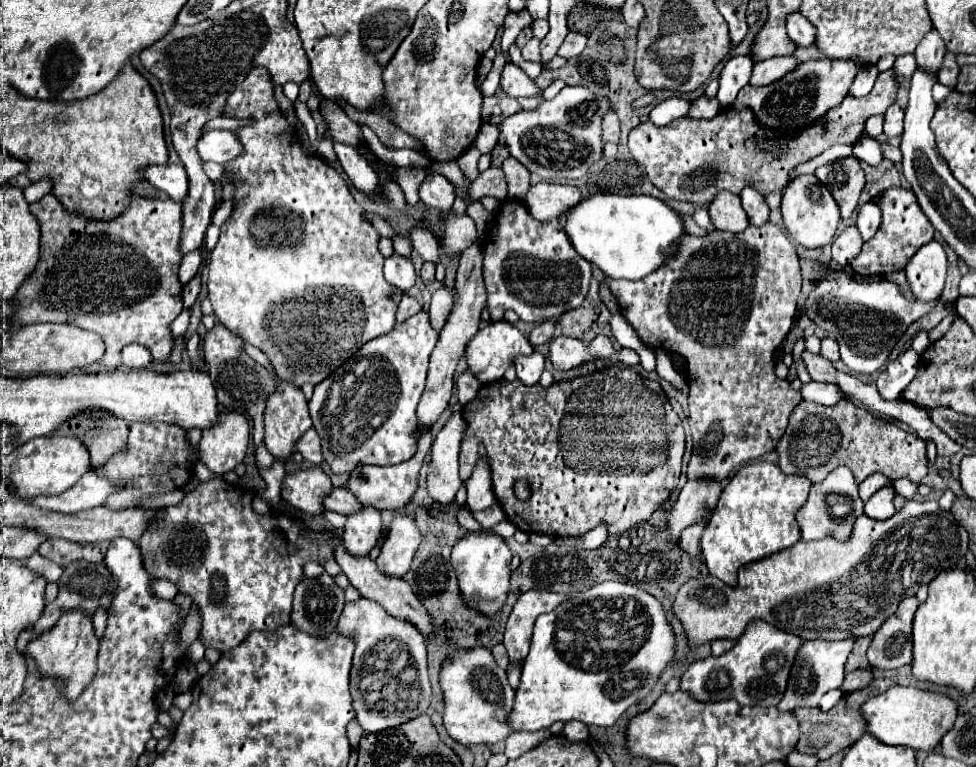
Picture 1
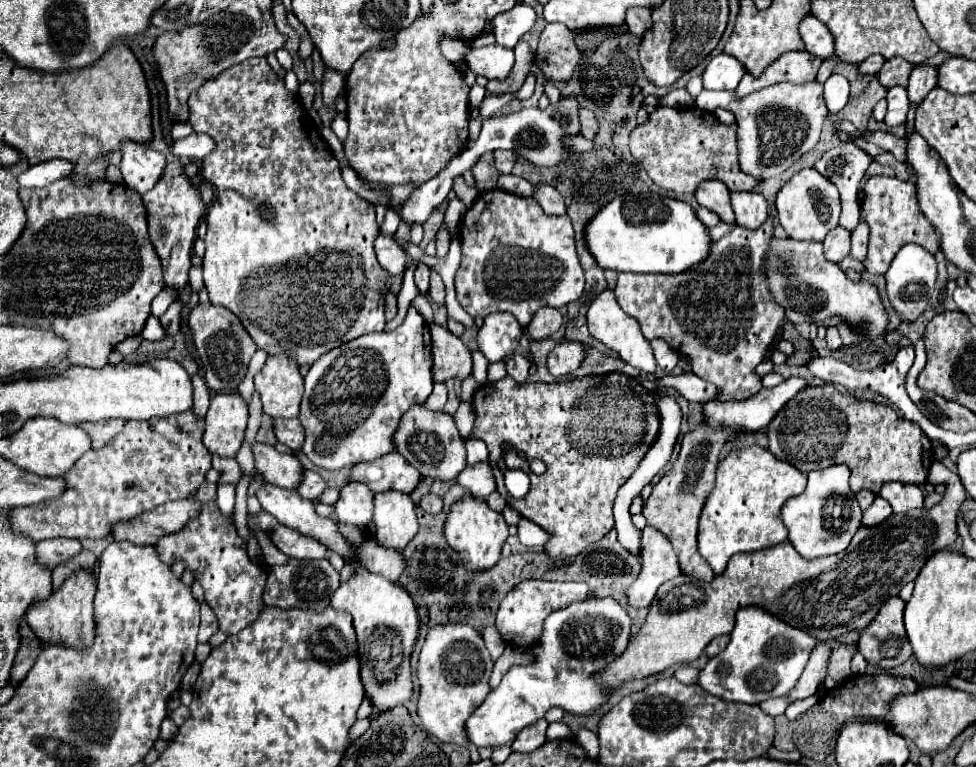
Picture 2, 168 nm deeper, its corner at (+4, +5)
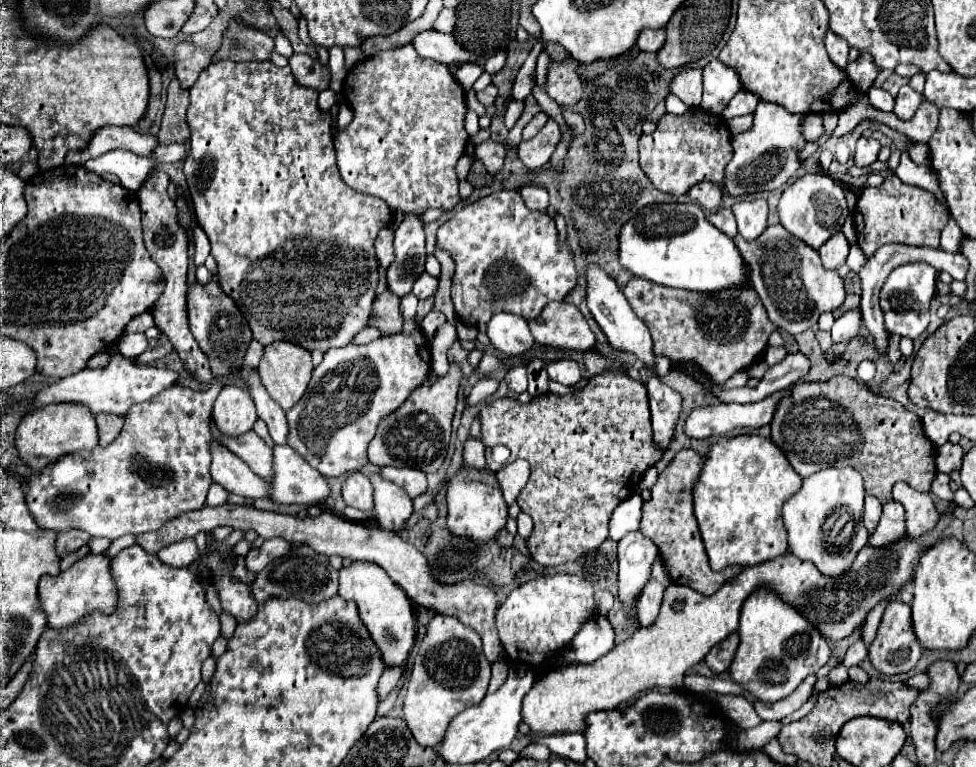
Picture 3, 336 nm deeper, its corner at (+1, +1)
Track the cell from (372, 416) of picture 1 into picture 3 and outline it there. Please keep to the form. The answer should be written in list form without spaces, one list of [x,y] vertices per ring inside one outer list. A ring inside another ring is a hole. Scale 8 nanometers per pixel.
[[[413,293],[401,297],[399,309],[403,311],[403,331],[381,337],[367,345],[351,343],[347,347],[327,351],[323,361],[313,369],[305,395],[291,411],[287,411],[287,419],[291,427],[289,447],[293,447],[321,475],[339,477],[339,475],[361,471],[369,463],[367,447],[375,437],[375,429],[379,427],[379,421],[383,421],[387,413],[395,413],[395,409],[399,409],[399,405],[403,405],[403,401],[407,401],[407,397],[427,379],[431,369],[431,351],[429,351],[427,337],[423,335],[423,331],[417,327],[415,321],[418,302],[419,299]]]

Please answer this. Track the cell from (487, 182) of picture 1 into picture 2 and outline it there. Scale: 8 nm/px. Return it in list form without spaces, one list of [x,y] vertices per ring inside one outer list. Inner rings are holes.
[[[457,197],[449,202],[445,213],[444,224],[451,233],[451,236],[454,236],[458,232],[458,228],[466,210],[466,206]]]

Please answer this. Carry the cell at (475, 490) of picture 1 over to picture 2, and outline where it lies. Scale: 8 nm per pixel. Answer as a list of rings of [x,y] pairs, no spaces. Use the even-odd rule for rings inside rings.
[[[472,437],[466,441],[466,451],[468,451],[468,463],[478,463],[478,461],[488,461],[488,449],[484,441]]]

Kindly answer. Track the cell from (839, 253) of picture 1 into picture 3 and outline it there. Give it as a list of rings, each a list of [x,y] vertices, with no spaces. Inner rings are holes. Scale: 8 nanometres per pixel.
[[[837,233],[823,247],[819,247],[819,255],[821,255],[823,267],[827,267],[827,269],[837,269],[837,267],[845,265],[845,259],[849,255],[847,237],[843,233]]]

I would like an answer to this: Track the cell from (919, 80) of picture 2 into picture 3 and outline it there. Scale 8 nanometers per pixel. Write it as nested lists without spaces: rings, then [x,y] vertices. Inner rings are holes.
[[[923,99],[923,105],[919,105],[915,117],[911,121],[905,123],[887,123],[893,129],[901,131],[903,135],[907,135],[909,139],[913,139],[915,143],[927,143],[929,137],[933,135],[935,127],[937,127],[937,119],[939,119],[939,109],[937,105],[931,105],[931,101]]]

